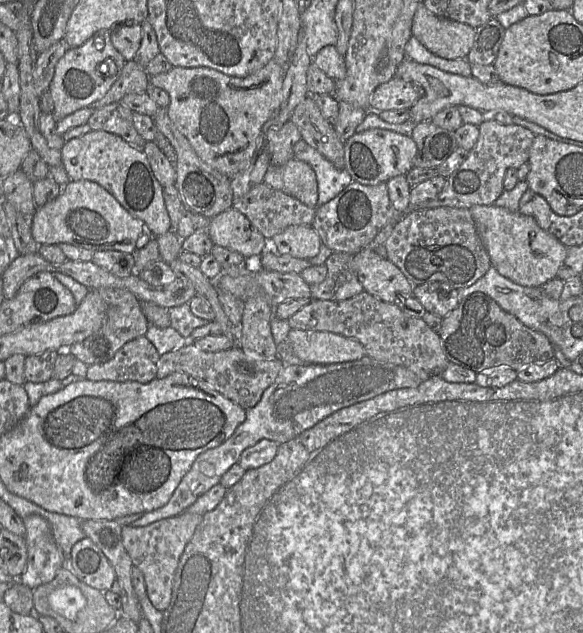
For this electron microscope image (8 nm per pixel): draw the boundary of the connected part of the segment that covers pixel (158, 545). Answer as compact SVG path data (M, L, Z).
M183 511L182 513L155 521L142 527L122 526L122 542L132 561L143 574L146 594L152 605L163 612L170 603L173 579L180 557L202 515Z

